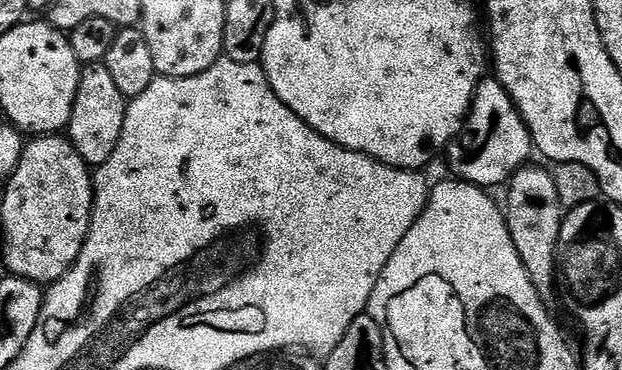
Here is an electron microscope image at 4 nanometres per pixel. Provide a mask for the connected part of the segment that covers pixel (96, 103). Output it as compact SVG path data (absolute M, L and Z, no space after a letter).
M105 63L83 67L70 115L68 138L72 146L76 146L76 154L80 154L86 164L97 166L112 158L112 150L116 150L116 142L120 142L120 134L124 130L127 103L128 97L120 94L120 89L117 88L112 74L108 74Z

